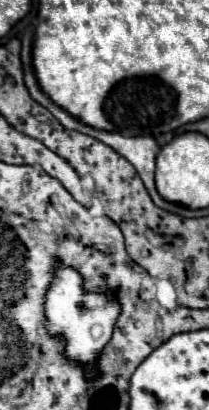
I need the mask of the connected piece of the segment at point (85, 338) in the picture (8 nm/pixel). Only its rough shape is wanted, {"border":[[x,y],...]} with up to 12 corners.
{"border":[[54,261],[44,327],[64,357],[98,377],[98,357],[122,307],[116,289],[84,291]]}

